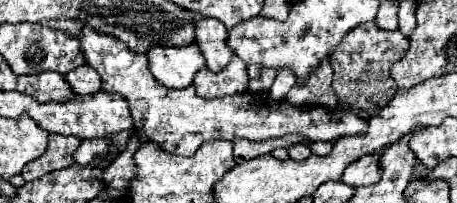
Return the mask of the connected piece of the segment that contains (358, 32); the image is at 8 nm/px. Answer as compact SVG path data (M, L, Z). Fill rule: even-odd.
M374 21L350 29L350 33L346 33L346 37L336 45L334 53L330 55L330 63L334 69L332 89L338 97L338 107L362 109L362 111L386 107L396 93L396 85L394 81L390 81L390 65L398 61L402 53L406 53L406 45L408 39L400 31L386 33L384 29L378 29ZM366 65L370 65L370 73L366 73L366 81L362 81L362 85L354 85L354 77L362 77L362 69L366 69Z

